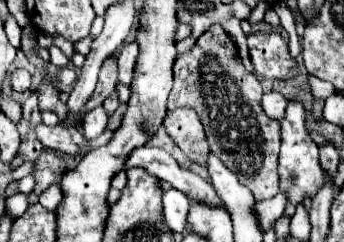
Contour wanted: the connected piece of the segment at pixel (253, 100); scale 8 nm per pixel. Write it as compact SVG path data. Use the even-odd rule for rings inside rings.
M213 24L197 38L191 52L175 60L173 76L175 82L169 94L169 110L179 106L193 108L205 126L211 154L221 158L257 200L273 198L279 192L277 150L281 126L263 112L261 82L255 74L245 70L231 36L225 34L221 26Z

